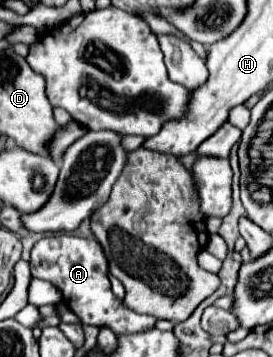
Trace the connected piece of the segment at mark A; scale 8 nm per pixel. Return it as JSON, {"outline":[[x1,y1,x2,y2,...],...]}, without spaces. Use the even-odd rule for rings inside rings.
{"outline":[[54,235,40,239,32,247,30,271,32,277,56,285,64,295,64,303,78,315,78,319,84,325,108,327,114,331,114,335,132,335,132,333,148,331,156,325,156,319,152,315,134,313,124,305,122,299,118,299,112,293,108,281,106,257,102,255,102,247,98,245,96,239,82,239,74,235]]}

